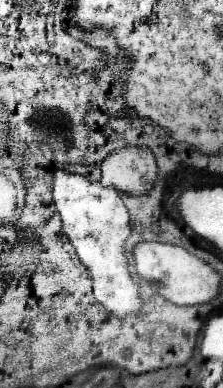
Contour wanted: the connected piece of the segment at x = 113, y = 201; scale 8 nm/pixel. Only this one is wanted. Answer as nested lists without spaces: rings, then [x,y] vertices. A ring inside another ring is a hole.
[[[57,170],[53,184],[53,202],[63,218],[63,232],[75,246],[79,260],[87,266],[93,280],[93,294],[117,318],[139,314],[143,300],[137,280],[131,278],[125,254],[125,242],[131,234],[127,208],[117,190],[105,188],[99,182],[89,182],[85,176]]]

